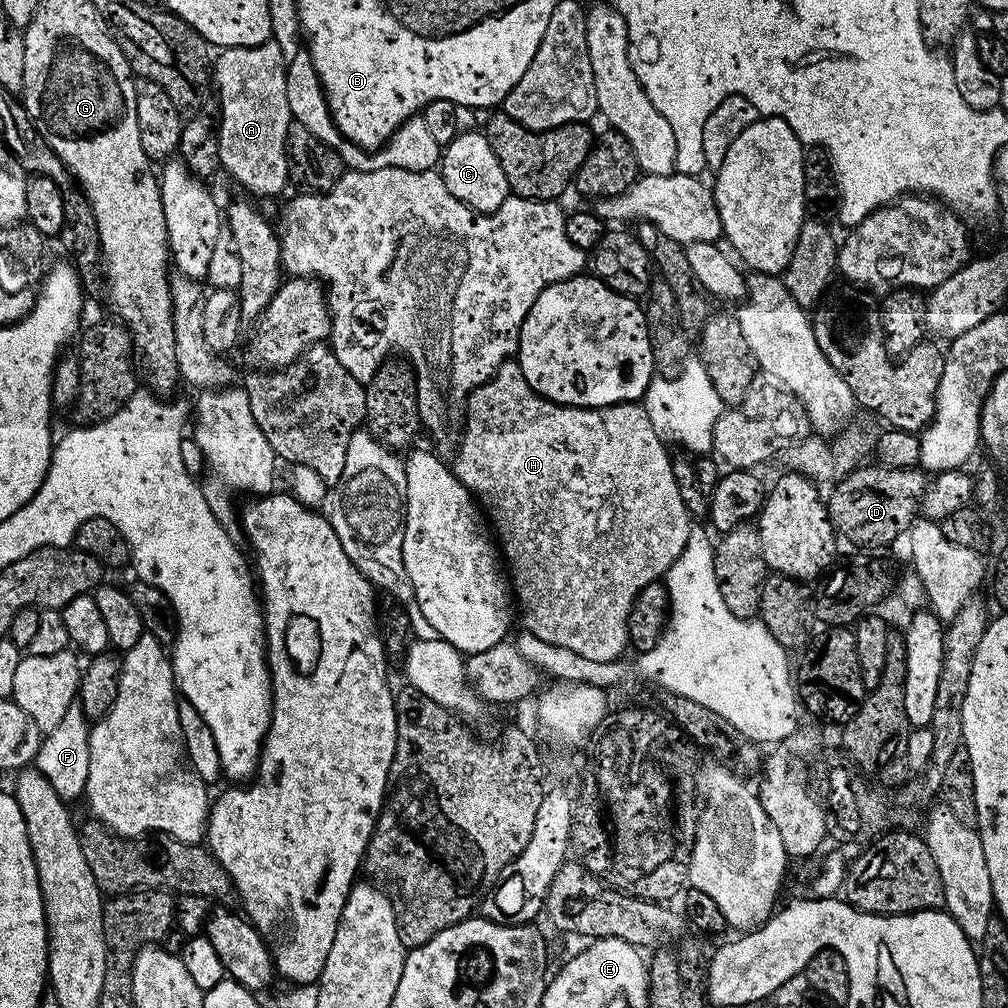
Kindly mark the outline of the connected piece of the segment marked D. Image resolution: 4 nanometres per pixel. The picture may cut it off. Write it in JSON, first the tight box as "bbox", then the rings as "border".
{"bbox":[826,462,930,548],"border":[[[879,462],[871,463],[861,463],[841,475],[835,481],[836,489],[829,496],[827,493],[826,507],[837,537],[844,539],[845,536],[850,543],[861,544],[864,548],[880,548],[883,544],[894,543],[900,535],[901,539],[911,529],[924,503],[930,476],[920,466],[887,468]]]}

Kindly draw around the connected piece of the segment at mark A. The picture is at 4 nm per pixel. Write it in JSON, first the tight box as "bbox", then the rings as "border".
{"bbox":[214,39,293,196],"border":[[[274,39],[267,40],[253,48],[225,48],[219,53],[220,57],[214,60],[214,92],[220,95],[220,112],[218,111],[218,131],[220,134],[220,166],[226,173],[230,172],[234,179],[238,180],[244,187],[260,196],[276,196],[284,187],[289,187],[288,159],[286,158],[286,134],[288,128],[293,124],[290,114],[290,102],[286,102],[286,63],[282,50],[279,49]]]}

